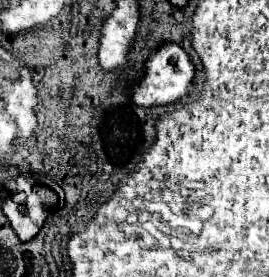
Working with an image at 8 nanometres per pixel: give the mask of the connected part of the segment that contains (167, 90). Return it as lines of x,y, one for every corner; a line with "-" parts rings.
163,42
157,50
153,50
149,54
149,58
143,64
145,68
145,76
141,80
137,80
129,92
129,98
133,102
137,102
139,106
167,106
167,104
175,104
179,102
193,84
193,76
195,76
195,66
191,64
189,56
185,54
185,50
181,46
177,46
175,42

